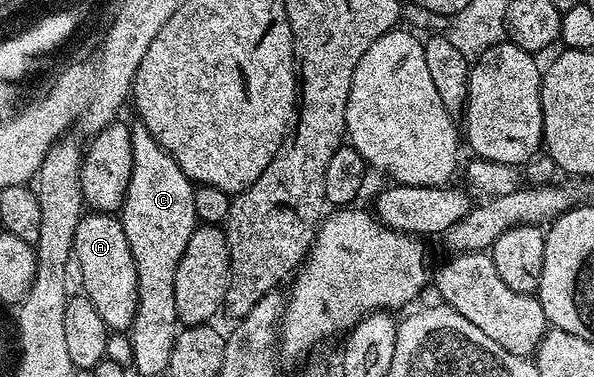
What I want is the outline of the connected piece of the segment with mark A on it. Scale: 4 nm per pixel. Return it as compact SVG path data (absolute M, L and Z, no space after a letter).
M98 211L84 212L75 232L74 264L79 264L79 277L83 280L82 292L97 307L97 315L105 319L108 330L130 330L139 302L137 269L125 239L123 222L118 216Z

